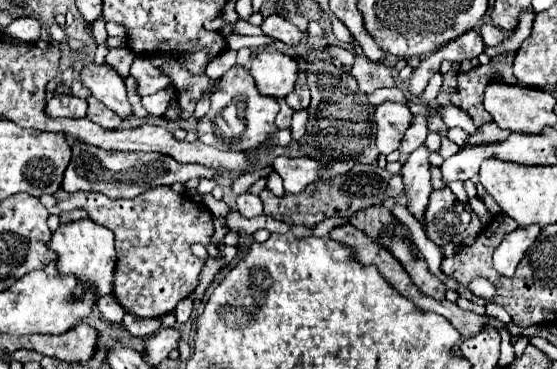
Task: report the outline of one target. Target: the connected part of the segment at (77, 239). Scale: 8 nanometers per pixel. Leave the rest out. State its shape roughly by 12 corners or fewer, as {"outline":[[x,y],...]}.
{"outline":[[92,220],[62,224],[50,240],[74,298],[112,292],[114,236]]}

